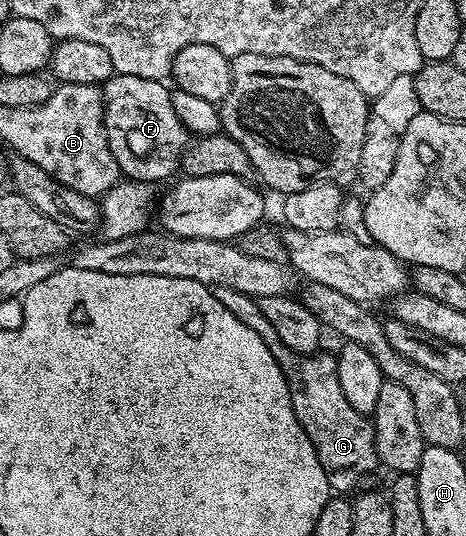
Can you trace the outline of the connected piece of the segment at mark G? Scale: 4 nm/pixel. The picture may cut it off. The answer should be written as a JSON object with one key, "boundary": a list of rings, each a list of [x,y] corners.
{"boundary":[[[227,287],[213,288],[213,293],[220,305],[224,305],[228,313],[232,313],[232,317],[240,317],[240,321],[244,321],[248,329],[256,329],[264,345],[272,349],[272,357],[276,357],[290,386],[292,409],[296,409],[296,417],[304,433],[308,433],[316,449],[316,457],[320,457],[320,465],[324,465],[331,492],[350,493],[346,491],[352,490],[361,481],[362,475],[368,474],[373,467],[377,468],[379,462],[374,444],[373,422],[367,416],[356,413],[352,405],[348,405],[348,397],[344,397],[344,389],[340,389],[337,358],[333,354],[322,355],[323,353],[301,355],[288,349],[288,345],[280,341],[276,329],[268,325],[268,317],[264,317],[264,313],[260,311],[258,300],[250,295]]]}

